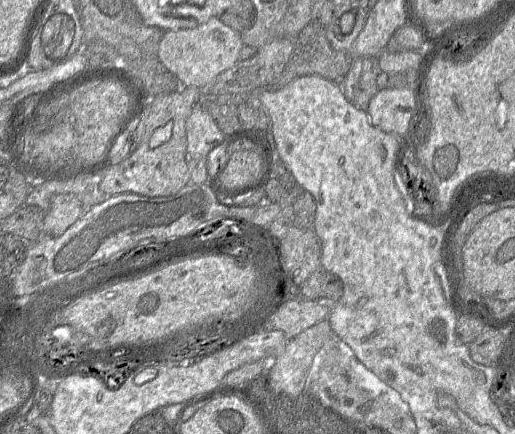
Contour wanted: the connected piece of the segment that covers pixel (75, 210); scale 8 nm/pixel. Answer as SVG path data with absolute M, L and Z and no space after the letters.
M75 195L53 196L42 221L42 236L59 237L81 215L81 201Z

